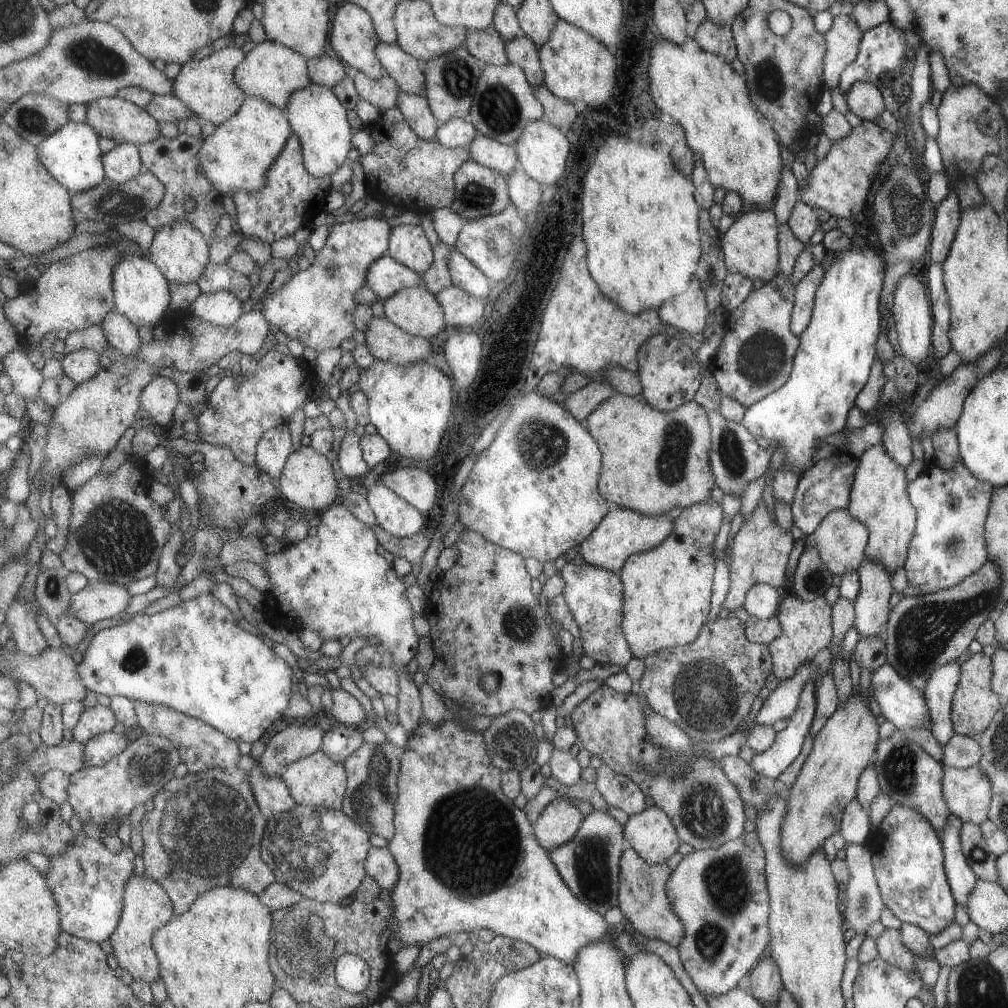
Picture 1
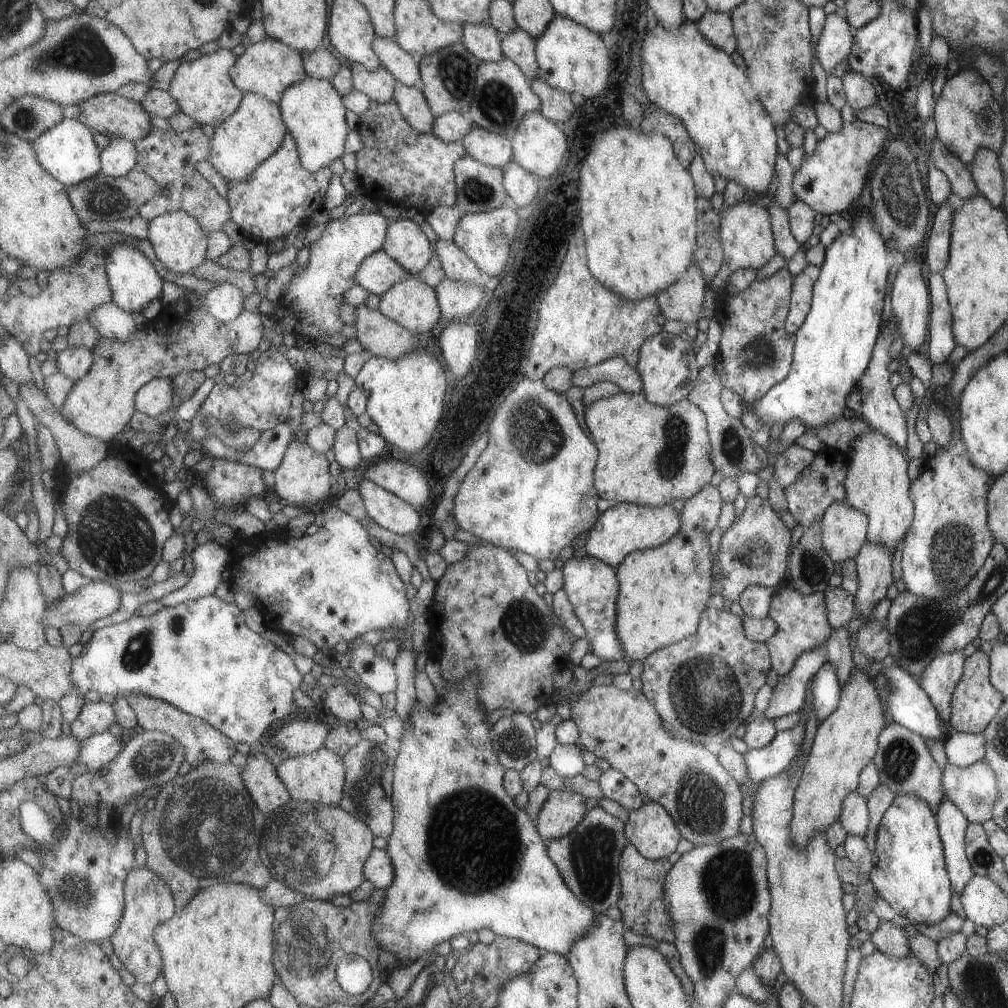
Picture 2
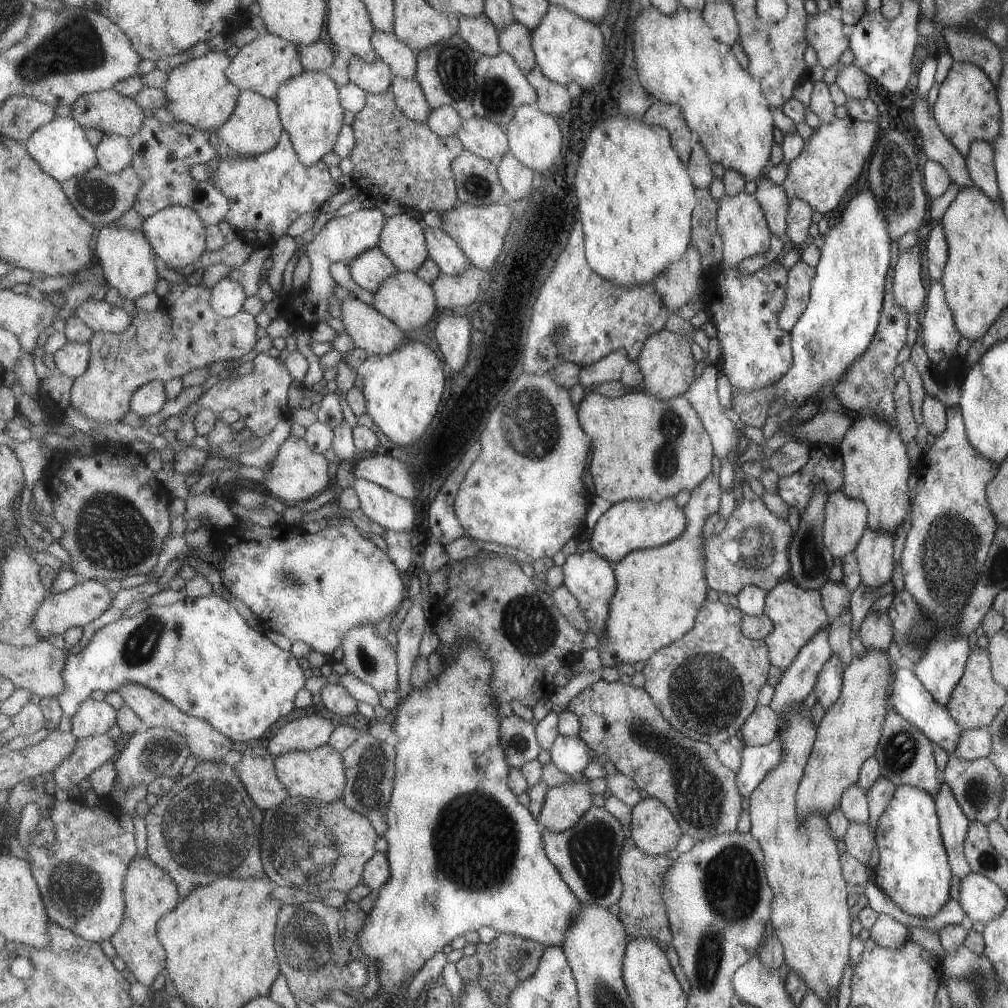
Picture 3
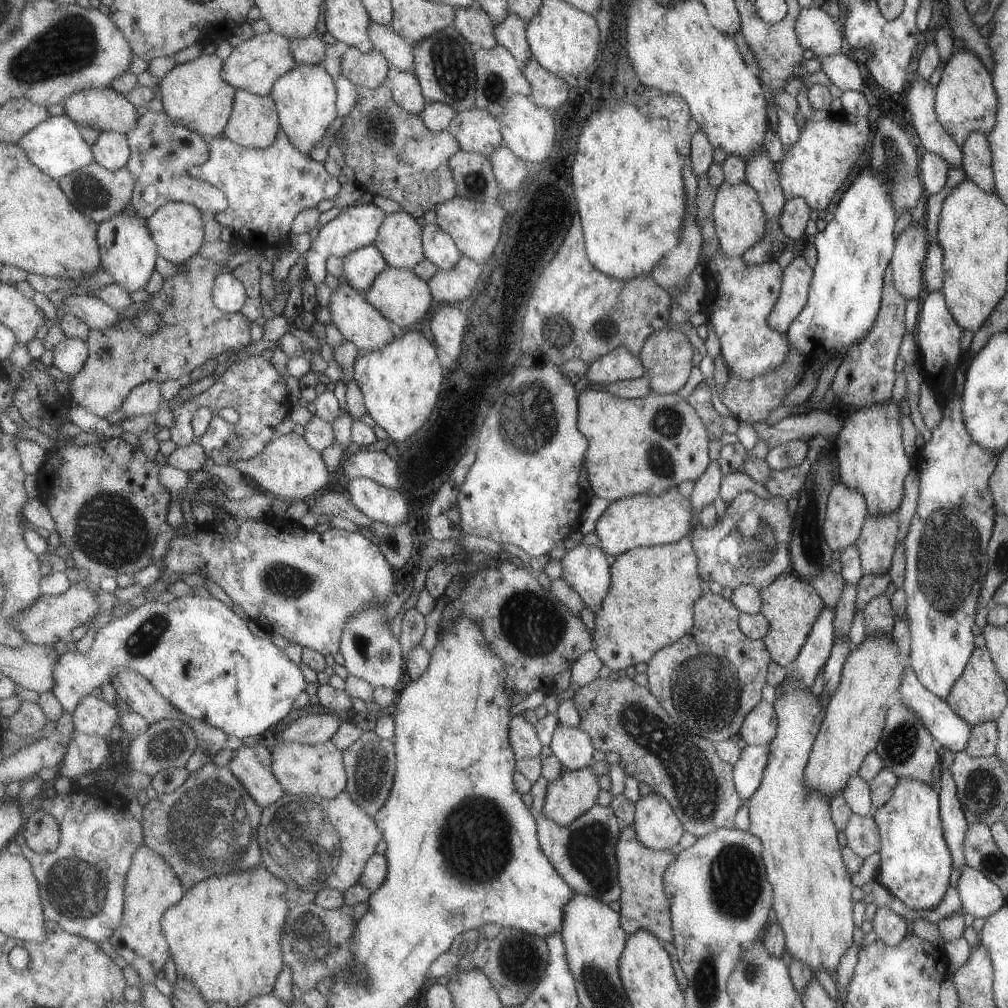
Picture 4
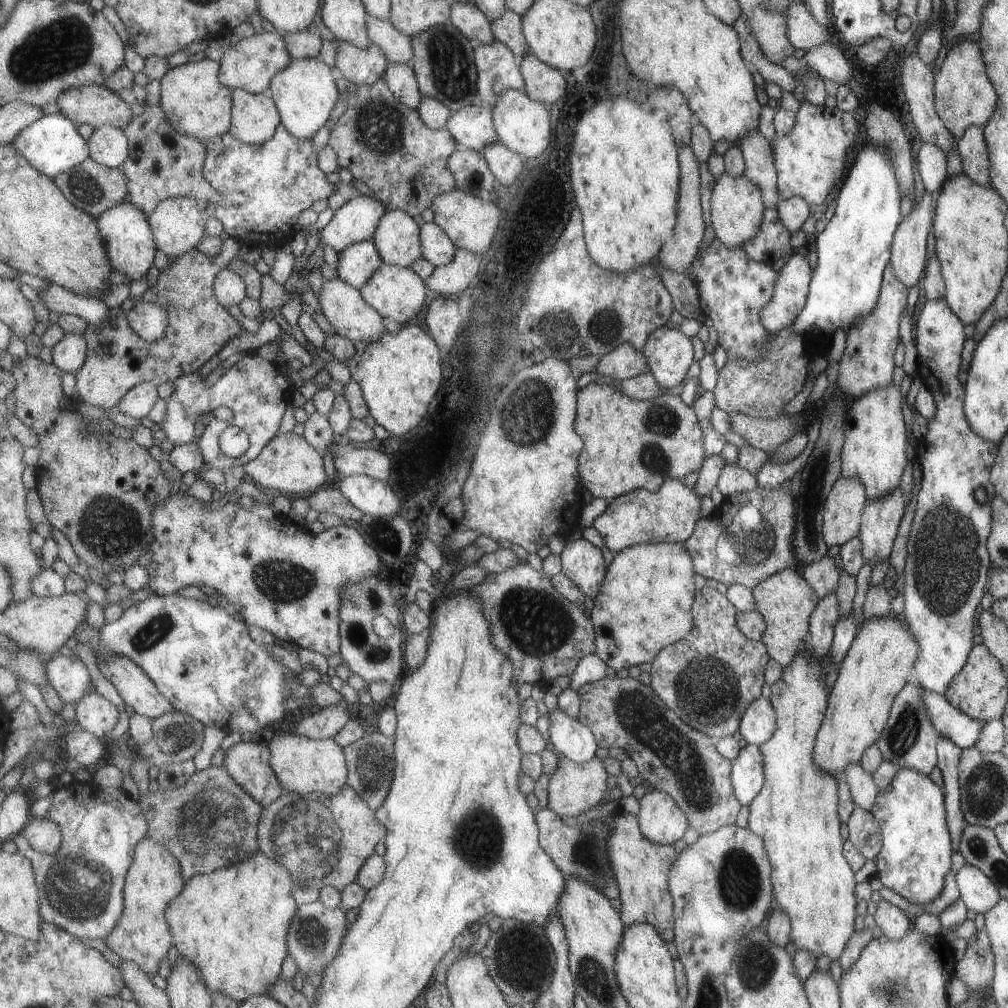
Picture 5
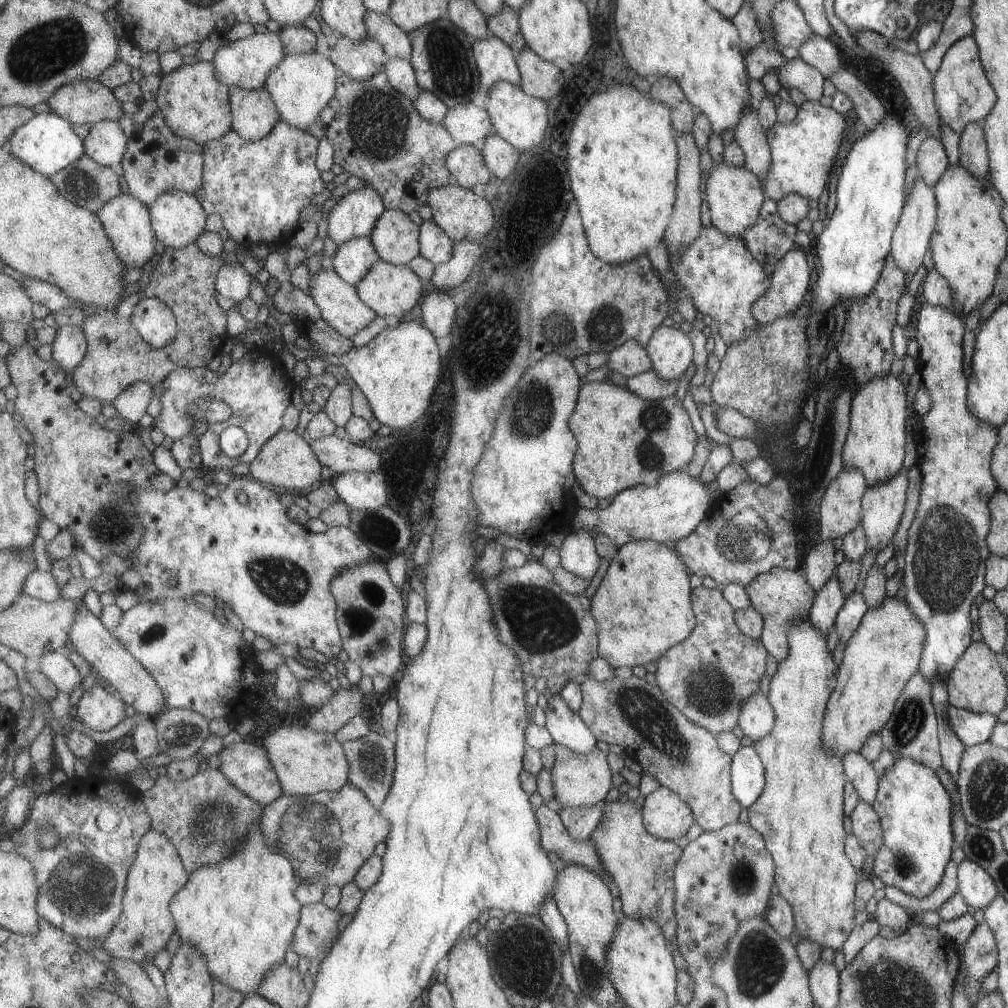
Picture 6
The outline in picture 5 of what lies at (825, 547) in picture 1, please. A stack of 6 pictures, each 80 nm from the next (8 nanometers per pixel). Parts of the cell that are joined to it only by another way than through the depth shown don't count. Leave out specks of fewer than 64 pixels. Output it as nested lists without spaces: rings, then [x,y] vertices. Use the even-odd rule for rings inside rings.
[[[840,476],[832,484],[822,510],[822,535],[828,547],[841,546],[858,534],[866,499],[859,479]]]

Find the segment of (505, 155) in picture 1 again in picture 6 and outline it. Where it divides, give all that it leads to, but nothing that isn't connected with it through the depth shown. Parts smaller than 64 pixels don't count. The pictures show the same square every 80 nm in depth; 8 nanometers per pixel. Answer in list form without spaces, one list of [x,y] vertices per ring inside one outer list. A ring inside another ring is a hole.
[[[473,102],[450,108],[443,124],[462,145],[481,146],[483,140],[496,132],[490,112],[475,106]]]

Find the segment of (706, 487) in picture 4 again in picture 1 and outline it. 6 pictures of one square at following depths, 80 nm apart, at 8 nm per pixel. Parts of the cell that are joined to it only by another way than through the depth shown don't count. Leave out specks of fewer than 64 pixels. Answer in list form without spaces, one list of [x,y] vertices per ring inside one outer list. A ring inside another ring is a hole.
[[[711,497],[681,509],[675,518],[674,528],[657,547],[629,556],[617,575],[624,592],[622,631],[635,658],[644,659],[652,652],[671,647],[682,647],[698,638],[699,627],[709,612],[713,554],[711,546],[721,524],[721,505]]]

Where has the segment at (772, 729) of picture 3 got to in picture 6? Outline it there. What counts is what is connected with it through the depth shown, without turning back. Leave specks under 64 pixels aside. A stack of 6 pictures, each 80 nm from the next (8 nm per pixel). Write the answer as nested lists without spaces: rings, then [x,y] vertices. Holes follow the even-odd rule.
[[[762,693],[750,694],[742,700],[737,724],[741,732],[749,736],[753,742],[762,739],[771,730],[773,723],[773,707]]]

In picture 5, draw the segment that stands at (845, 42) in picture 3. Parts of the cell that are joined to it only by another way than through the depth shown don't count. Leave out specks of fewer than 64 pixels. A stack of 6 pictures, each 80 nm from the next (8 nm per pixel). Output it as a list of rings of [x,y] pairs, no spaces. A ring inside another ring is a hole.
[[[802,1],[790,2],[786,12],[786,35],[795,49],[806,51],[826,43],[832,30],[831,26],[816,21]]]

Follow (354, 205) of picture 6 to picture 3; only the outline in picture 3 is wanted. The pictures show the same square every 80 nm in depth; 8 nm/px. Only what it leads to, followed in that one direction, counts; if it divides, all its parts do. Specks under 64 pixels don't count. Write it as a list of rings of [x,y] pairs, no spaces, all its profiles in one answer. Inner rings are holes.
[[[377,207],[358,209],[346,216],[331,219],[317,233],[317,236],[307,245],[307,256],[311,264],[311,272],[308,284],[301,290],[294,292],[284,299],[284,310],[281,315],[294,330],[299,327],[313,328],[316,323],[327,320],[329,314],[329,296],[337,282],[331,276],[331,264],[342,262],[351,264],[365,251],[370,251],[378,246],[382,238],[383,229],[386,226],[385,214]]]

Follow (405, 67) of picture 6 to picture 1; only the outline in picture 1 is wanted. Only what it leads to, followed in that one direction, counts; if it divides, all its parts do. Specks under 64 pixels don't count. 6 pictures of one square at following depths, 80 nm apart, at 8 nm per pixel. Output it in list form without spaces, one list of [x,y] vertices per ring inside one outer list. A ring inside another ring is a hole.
[[[400,91],[397,106],[403,112],[411,128],[414,128],[422,139],[433,140],[436,138],[441,122],[433,114],[430,102],[425,95]]]

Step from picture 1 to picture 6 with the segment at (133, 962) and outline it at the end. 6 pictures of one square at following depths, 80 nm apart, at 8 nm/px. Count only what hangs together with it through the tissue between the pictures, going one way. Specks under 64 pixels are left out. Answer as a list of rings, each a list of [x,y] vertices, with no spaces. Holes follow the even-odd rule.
[[[152,828],[142,838],[138,859],[130,868],[123,914],[103,942],[102,948],[118,959],[129,959],[140,964],[153,962],[157,952],[165,949],[169,938],[176,932],[177,924],[170,904],[189,882],[190,874],[175,843],[164,832]]]

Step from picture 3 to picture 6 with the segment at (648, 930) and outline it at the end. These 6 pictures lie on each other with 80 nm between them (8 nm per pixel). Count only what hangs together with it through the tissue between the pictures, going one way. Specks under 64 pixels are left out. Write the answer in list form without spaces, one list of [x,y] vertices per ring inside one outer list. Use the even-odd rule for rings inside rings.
[[[602,801],[597,806],[601,806],[601,818],[590,834],[590,841],[601,866],[617,885],[623,914],[654,920],[667,940],[673,938],[677,927],[674,868],[683,850],[675,841],[660,839],[647,831],[642,810],[632,802]]]

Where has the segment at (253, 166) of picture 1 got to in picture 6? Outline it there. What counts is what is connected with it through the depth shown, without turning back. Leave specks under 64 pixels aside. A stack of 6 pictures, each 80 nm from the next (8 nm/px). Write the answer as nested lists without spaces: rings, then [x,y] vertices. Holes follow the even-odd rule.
[[[230,87],[232,113],[236,130],[248,141],[265,138],[283,120],[274,96],[269,89],[251,89]]]

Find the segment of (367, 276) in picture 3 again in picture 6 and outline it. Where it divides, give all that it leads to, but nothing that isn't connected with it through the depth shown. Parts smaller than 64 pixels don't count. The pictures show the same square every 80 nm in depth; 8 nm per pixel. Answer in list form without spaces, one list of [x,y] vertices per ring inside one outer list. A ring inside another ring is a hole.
[[[362,236],[337,246],[333,266],[347,282],[356,286],[379,259],[374,242],[370,237]]]

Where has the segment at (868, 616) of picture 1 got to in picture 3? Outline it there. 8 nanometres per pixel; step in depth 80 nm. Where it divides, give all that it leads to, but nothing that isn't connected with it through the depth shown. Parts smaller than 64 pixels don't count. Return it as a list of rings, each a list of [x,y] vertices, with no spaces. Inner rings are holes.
[[[869,529],[863,531],[857,546],[853,550],[854,561],[858,566],[860,583],[874,591],[891,576],[891,533]]]

